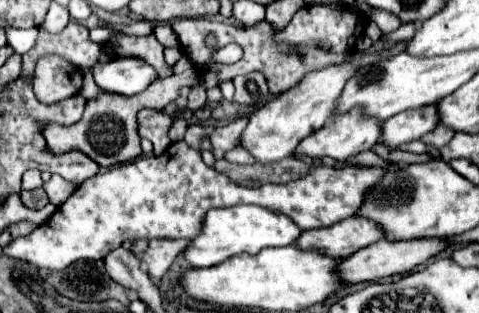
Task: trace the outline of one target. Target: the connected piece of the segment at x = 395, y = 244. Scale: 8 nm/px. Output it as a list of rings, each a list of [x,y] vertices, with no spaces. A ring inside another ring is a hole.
[[[428,237],[428,239],[412,239],[412,241],[388,241],[388,239],[380,239],[374,245],[368,245],[360,251],[356,251],[352,257],[342,259],[338,273],[346,283],[362,283],[362,281],[378,281],[390,275],[402,275],[402,273],[410,273],[414,267],[426,263],[428,259],[436,257],[438,253],[446,251],[448,241],[446,239],[438,239],[438,237]]]

